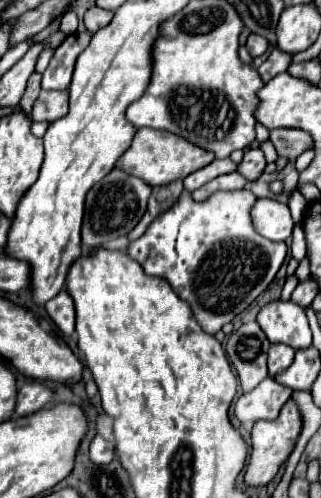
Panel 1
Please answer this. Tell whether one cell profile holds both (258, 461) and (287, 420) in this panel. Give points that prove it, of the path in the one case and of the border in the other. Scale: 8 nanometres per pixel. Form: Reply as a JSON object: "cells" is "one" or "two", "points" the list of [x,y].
{"cells":"one","points":[[265,457]]}

